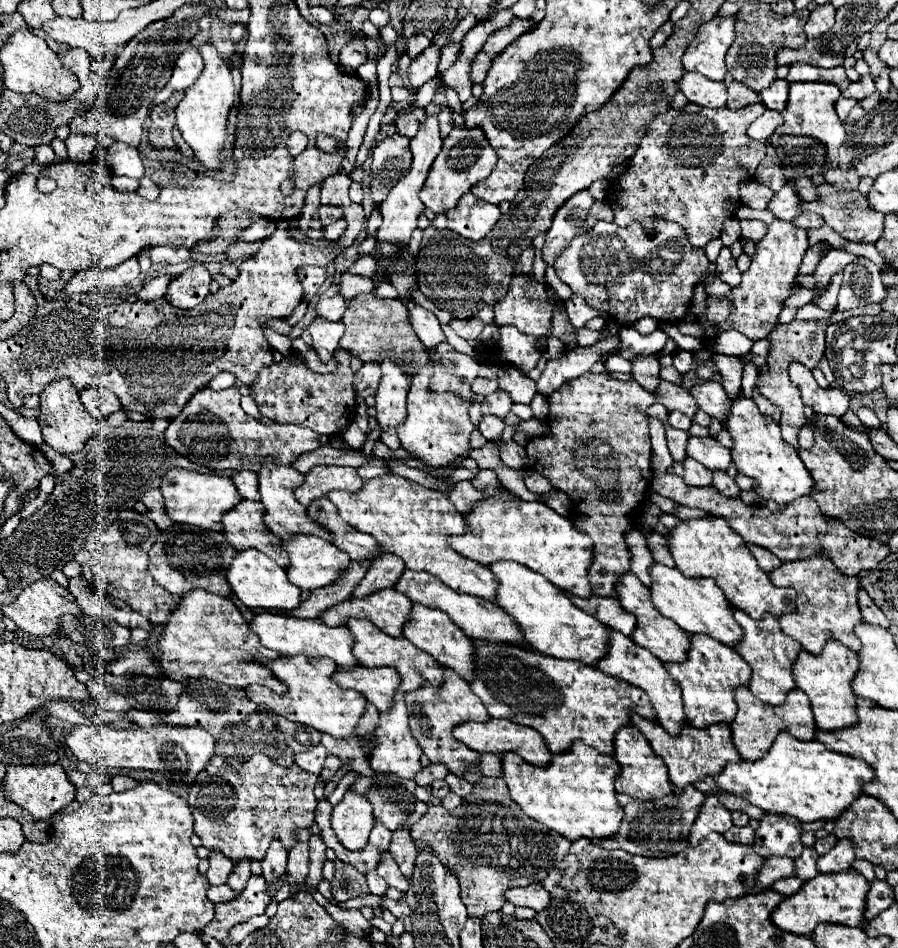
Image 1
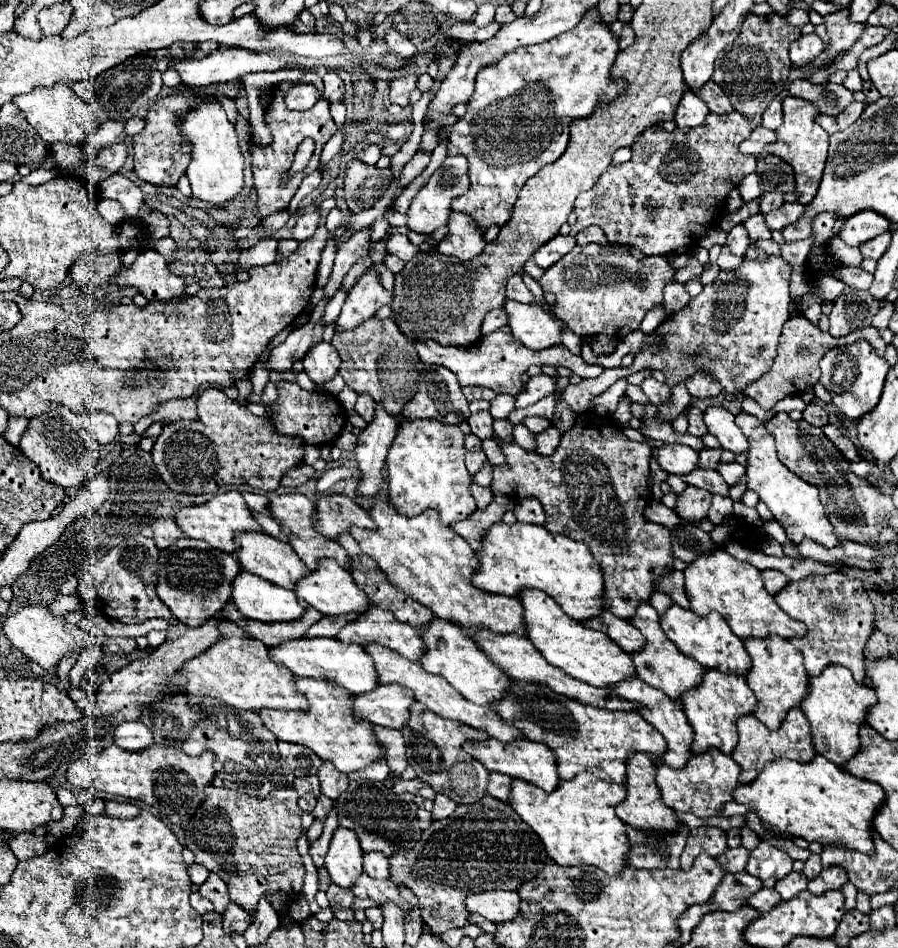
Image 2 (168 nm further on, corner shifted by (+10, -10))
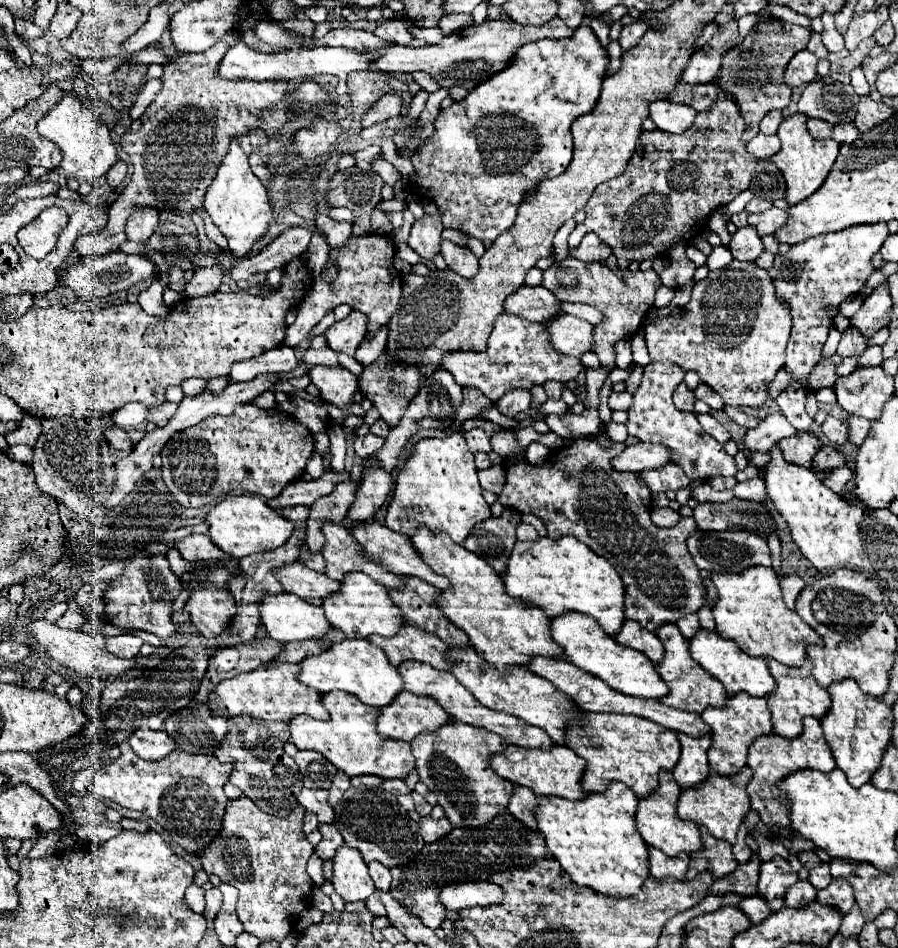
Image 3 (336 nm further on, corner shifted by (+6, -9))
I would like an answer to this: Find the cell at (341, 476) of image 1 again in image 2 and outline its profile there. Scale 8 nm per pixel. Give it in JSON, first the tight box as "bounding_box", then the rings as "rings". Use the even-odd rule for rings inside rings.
{"bounding_box":[314,494,374,540],"rings":[[[320,494],[316,500],[314,528],[322,536],[334,540],[338,534],[348,532],[350,526],[374,528],[374,522],[368,512],[346,494]]]}

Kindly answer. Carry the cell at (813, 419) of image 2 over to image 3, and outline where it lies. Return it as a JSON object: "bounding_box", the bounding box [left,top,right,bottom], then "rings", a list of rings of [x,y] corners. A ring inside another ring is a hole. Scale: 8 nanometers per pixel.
{"bounding_box":[822,417,848,447],"rings":[[[828,417],[824,421],[824,425],[822,425],[822,431],[828,437],[828,441],[832,441],[836,447],[842,447],[846,443],[846,439],[848,439],[848,425],[846,425],[846,421],[842,423],[836,417]]]}

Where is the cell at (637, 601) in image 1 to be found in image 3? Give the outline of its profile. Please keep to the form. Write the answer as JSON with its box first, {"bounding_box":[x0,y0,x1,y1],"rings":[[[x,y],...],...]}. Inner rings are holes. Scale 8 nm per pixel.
{"bounding_box":[656,625,726,713],"rings":[[[662,625],[658,629],[658,639],[664,643],[666,647],[666,655],[664,659],[656,665],[656,671],[660,673],[660,677],[666,681],[666,685],[670,687],[670,695],[662,699],[664,705],[668,707],[676,707],[682,711],[690,711],[690,713],[702,713],[708,707],[726,707],[726,691],[722,689],[722,683],[714,677],[710,677],[710,673],[706,673],[692,657],[690,657],[690,649],[686,645],[686,639],[682,637],[682,633],[678,631],[676,625]]]}

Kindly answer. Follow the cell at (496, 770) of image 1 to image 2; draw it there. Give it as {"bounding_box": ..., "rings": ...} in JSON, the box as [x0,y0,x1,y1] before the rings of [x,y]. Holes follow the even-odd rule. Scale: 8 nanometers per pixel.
{"bounding_box":[488,772,510,802],"rings":[[[490,772],[490,784],[488,784],[488,794],[494,798],[500,798],[502,802],[508,802],[508,790],[510,790],[510,776],[500,774],[500,772]]]}

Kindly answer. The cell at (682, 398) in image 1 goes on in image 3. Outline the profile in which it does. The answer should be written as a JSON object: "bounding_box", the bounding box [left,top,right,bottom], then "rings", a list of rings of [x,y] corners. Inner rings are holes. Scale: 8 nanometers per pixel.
{"bounding_box":[698,415,730,443],"rings":[[[698,415],[698,421],[700,421],[702,429],[704,429],[708,435],[712,435],[716,441],[720,441],[720,443],[730,441],[730,433],[728,433],[712,415]]]}

